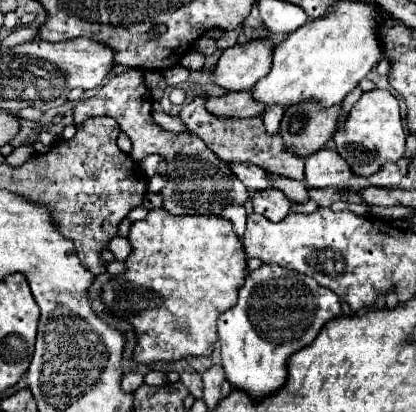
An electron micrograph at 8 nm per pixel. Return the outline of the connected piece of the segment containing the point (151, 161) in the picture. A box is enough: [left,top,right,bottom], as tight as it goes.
[140,154,162,176]

